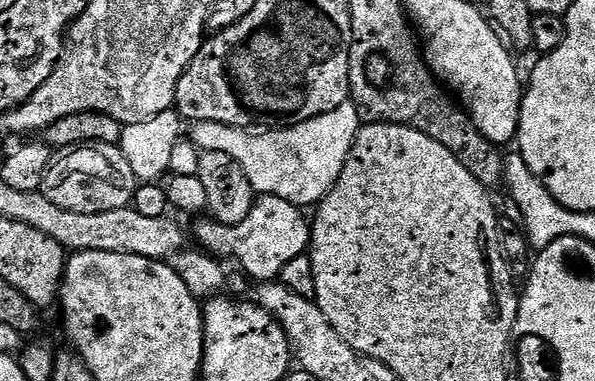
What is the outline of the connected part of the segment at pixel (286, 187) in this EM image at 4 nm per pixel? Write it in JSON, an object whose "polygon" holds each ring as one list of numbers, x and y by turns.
{"polygon":[[349,100,331,112,294,126,267,128,265,132,229,126,217,121,192,123,189,140,201,152,220,152,231,156,243,168,255,193,283,198,300,207,321,202,340,178,345,160,352,150,363,116,354,101]]}

